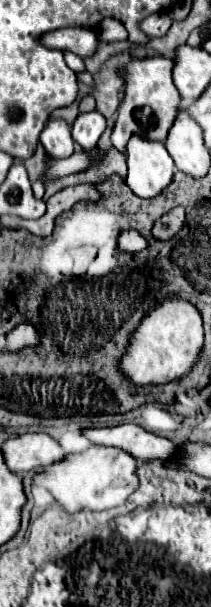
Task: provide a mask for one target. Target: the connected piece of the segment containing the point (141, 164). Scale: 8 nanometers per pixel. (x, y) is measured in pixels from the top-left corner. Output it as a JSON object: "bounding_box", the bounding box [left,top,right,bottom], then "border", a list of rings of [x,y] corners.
{"bounding_box":[126,136,174,198],"border":[[[132,136],[126,146],[126,184],[140,198],[158,196],[172,180],[174,160],[162,142],[148,142],[148,138]]]}

